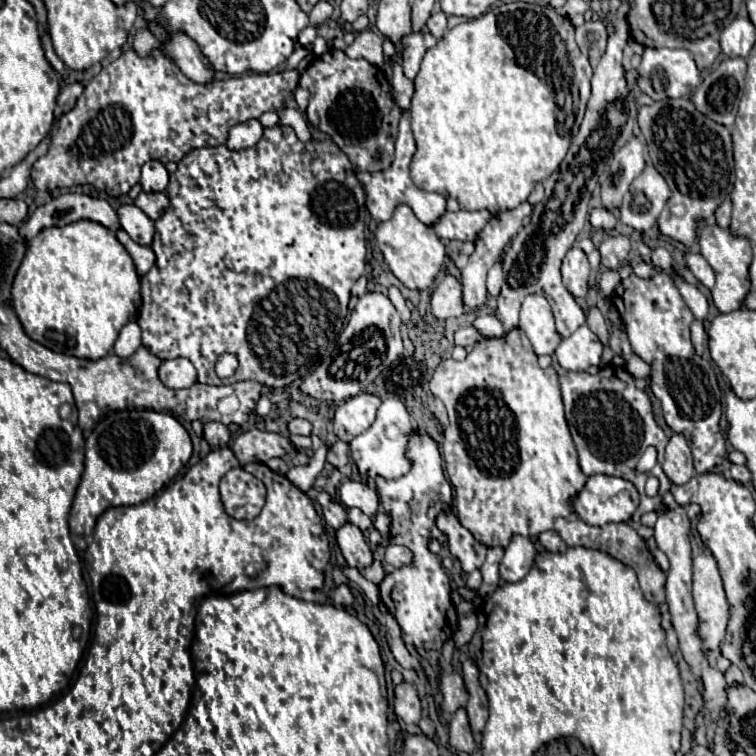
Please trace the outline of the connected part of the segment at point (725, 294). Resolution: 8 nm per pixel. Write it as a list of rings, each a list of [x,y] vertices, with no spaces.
[[[713,224],[713,226],[703,228],[703,232],[699,236],[699,248],[701,248],[701,256],[711,264],[711,268],[715,270],[715,276],[717,276],[717,282],[711,290],[715,306],[721,312],[739,310],[751,288],[751,284],[749,284],[749,264],[751,264],[749,242],[743,238],[731,236],[729,230],[721,230],[717,224]]]

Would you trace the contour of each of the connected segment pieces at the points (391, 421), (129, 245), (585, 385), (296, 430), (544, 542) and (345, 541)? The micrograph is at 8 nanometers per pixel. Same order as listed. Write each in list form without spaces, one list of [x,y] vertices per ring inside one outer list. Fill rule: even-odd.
[[[397,398],[383,400],[371,428],[365,430],[363,434],[359,434],[349,444],[351,446],[351,456],[353,456],[359,472],[369,476],[369,478],[373,478],[377,474],[377,476],[383,476],[383,478],[389,478],[389,480],[403,476],[411,468],[411,462],[405,458],[407,438],[409,438],[411,432],[413,432],[413,424],[411,424],[409,412],[405,410],[403,402],[397,400]]]
[[[119,228],[119,230],[115,232],[115,236],[117,236],[117,240],[125,246],[125,250],[129,252],[129,256],[133,258],[135,268],[137,268],[137,274],[139,274],[139,276],[145,276],[145,274],[151,270],[151,266],[155,264],[155,254],[153,254],[151,246],[141,246],[141,244],[133,242],[123,228]]]
[[[621,366],[601,368],[599,374],[595,376],[591,376],[589,372],[567,372],[565,376],[559,378],[559,384],[563,394],[563,404],[565,404],[565,418],[579,454],[579,466],[583,474],[585,476],[609,474],[609,476],[619,476],[633,482],[641,494],[641,504],[631,518],[633,522],[637,522],[641,514],[651,512],[659,506],[661,494],[665,494],[671,486],[671,480],[665,476],[661,468],[663,452],[669,438],[653,418],[649,396],[635,386],[635,378]],[[647,446],[655,446],[659,452],[657,466],[649,472],[651,476],[657,476],[661,482],[659,494],[655,498],[649,498],[643,490],[649,474],[639,474],[635,470],[635,464],[643,456]]]
[[[291,418],[289,422],[289,432],[291,434],[301,434],[301,436],[311,436],[311,422],[305,418]]]
[[[543,532],[543,534],[539,534],[539,542],[549,552],[559,552],[563,548],[563,540],[561,540],[561,536],[557,532]]]
[[[345,524],[343,528],[337,530],[337,542],[349,566],[363,570],[373,564],[373,552],[367,546],[361,530],[355,528],[353,524]]]

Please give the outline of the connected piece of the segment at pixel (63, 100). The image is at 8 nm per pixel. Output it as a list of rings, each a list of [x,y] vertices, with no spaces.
[[[73,82],[73,84],[67,84],[67,86],[61,90],[61,94],[59,94],[59,98],[57,98],[57,104],[63,108],[63,114],[69,112],[69,110],[73,110],[77,98],[83,94],[83,88],[85,88],[83,82]]]

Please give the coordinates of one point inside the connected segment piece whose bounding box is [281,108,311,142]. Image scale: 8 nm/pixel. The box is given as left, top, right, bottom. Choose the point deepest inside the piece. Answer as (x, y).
(292, 118)

